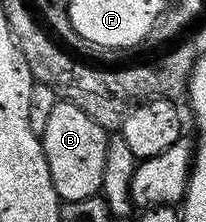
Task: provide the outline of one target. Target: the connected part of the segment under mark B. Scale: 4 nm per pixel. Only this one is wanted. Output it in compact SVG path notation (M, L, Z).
M58 101L51 113L46 115L45 126L40 128L39 134L58 199L67 203L83 201L83 197L91 197L100 192L103 161L107 153L106 128L87 117L87 113L79 109L79 105Z

